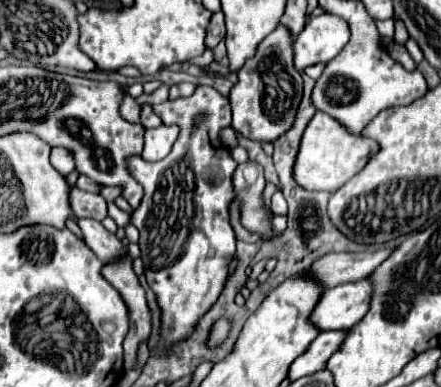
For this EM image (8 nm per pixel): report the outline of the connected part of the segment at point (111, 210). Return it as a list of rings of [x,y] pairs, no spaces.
[[[114,202],[107,203],[108,215],[114,219],[118,227],[126,227],[130,223],[130,214],[119,209]]]

